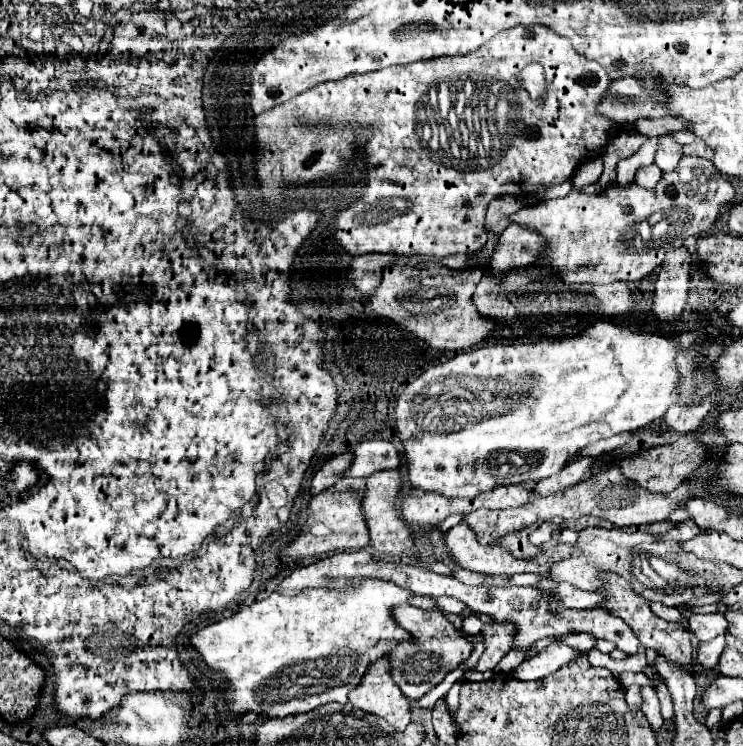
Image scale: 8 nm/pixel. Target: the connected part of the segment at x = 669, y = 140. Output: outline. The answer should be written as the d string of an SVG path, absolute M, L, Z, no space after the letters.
M670 132L662 134L654 162L660 166L662 172L670 172L678 164L680 158L682 158L682 146L674 140L674 136Z

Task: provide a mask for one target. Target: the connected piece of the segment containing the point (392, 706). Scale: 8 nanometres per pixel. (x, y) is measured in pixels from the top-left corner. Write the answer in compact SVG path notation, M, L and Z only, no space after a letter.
M386 658L370 664L362 682L350 690L348 702L368 714L386 718L396 730L404 730L412 716L410 700L390 678Z

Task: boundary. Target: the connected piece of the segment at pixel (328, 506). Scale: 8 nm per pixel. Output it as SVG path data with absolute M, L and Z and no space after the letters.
M342 478L334 486L314 496L308 506L308 520L304 528L296 534L290 546L284 548L284 552L298 558L308 558L308 556L318 558L328 552L348 552L348 550L366 548L370 538L368 538L368 530L360 508L362 486L364 486L364 478Z

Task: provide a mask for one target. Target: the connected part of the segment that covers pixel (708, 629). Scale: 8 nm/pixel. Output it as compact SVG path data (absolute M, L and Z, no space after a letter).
M692 614L688 618L688 624L690 624L690 630L696 634L698 640L702 642L708 642L720 634L726 632L726 618L722 614Z

